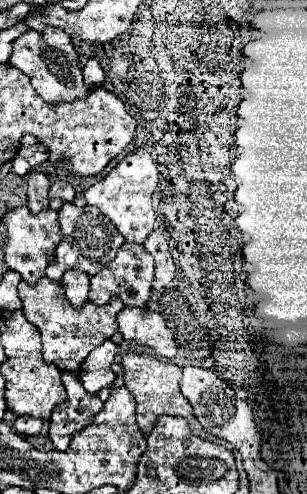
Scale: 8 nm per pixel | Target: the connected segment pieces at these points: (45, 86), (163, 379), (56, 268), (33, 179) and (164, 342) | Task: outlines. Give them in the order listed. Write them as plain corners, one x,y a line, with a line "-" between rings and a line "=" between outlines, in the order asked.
46,28
44,34
38,34
34,30
24,32
14,42
14,52
10,58
10,64
22,70
34,90
50,104
50,102
74,102
76,98
86,98
90,94
90,88
84,84
82,70
76,60
76,50
72,46
72,38
60,30
60,28
=
128,352
122,360
122,368
124,368
124,386
134,394
136,398
136,422
140,426
140,430
144,434
148,434
156,422
158,416
162,414
170,414
170,416
182,416
188,420
192,432
204,440
210,440
212,442
220,442
226,446
226,442
216,436
208,436
206,430
200,426
200,422
196,420
196,416
192,414
192,406
190,402
182,396
180,392
180,378
182,378
182,368
176,366
174,362
162,362
158,360
156,356
152,354
136,354
136,352
=
64,204
60,208
60,212
58,212
58,218
60,218
60,230
62,230
64,240
56,248
56,258
54,258
54,262
46,270
46,276
50,280
60,280
62,274
66,270
70,270
70,268
82,270
82,272
94,276
108,262
112,262
112,258
116,258
120,246
124,244
124,238
116,230
116,226
104,214
100,214
100,210
96,210
94,206
78,208
74,204
=
40,166
30,170
28,178
28,208
30,212
40,212
44,208
48,208
48,190
50,190
50,180
48,180
48,172
=
122,308
118,312
118,330
124,336
124,340
132,342
132,344
142,344
152,348
160,358
170,360
176,354
176,340
174,340
174,332
168,328
166,318
160,312
154,312
150,308

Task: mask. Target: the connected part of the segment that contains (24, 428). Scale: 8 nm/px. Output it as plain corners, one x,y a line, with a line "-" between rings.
20,416
20,418
14,422
14,428
16,428
18,434
24,434
24,436
38,434
40,428
42,428
42,420
32,418
32,416

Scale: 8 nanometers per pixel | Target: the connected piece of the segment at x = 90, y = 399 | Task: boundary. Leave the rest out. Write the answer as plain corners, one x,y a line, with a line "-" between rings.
62,372
62,382
68,392
68,400
54,408
50,420
50,438
56,450
68,450
68,444
76,432
84,426
90,426
92,418
100,412
102,400
94,394
88,394
82,388
80,378
70,372

